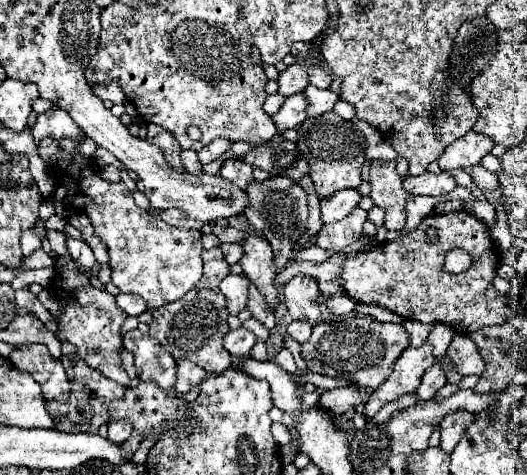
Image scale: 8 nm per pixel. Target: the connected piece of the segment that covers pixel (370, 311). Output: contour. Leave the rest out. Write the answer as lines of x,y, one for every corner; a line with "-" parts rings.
371,303
371,305
355,305
353,311
355,311
355,313
363,313
363,315
371,315
371,317
377,319
377,321
391,321
391,323
397,323
397,325
403,323
403,317
399,317
397,313
389,311
387,307
375,305
375,303

